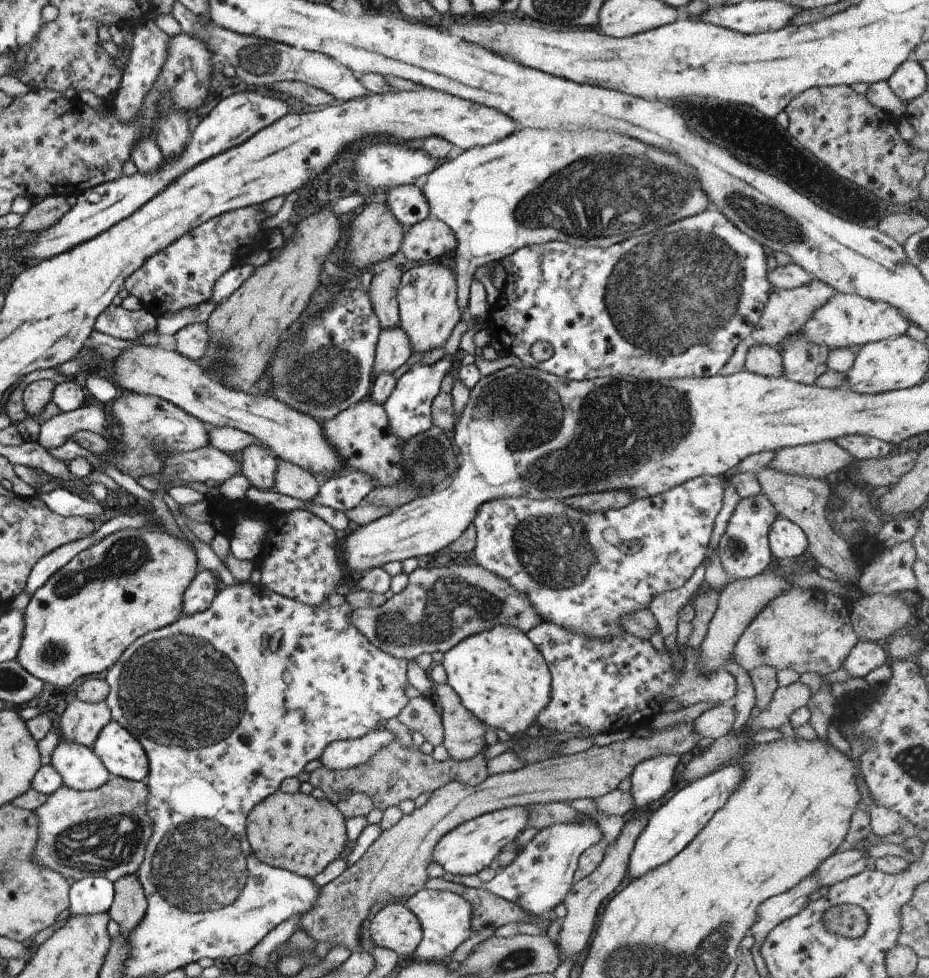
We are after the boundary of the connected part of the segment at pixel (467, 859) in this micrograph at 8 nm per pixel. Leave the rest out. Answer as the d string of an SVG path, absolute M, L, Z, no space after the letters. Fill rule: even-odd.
M526 805L505 807L485 813L448 832L436 844L433 861L453 875L478 875L484 868L495 865L500 852L508 844L514 843L519 834L529 826L528 820L529 808Z

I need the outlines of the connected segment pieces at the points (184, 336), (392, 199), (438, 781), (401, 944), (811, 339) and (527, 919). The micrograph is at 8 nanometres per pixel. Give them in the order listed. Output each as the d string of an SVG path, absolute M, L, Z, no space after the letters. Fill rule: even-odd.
M206 321L184 326L176 332L174 338L176 339L176 351L189 360L200 362L200 359L207 354L210 334Z
M401 185L386 193L387 210L403 226L415 226L429 216L429 205L421 188L415 185Z
M395 739L390 745L382 748L362 765L346 771L330 771L320 767L310 774L308 783L319 788L332 803L340 801L340 791L349 788L352 793L364 793L372 798L374 808L386 811L389 807L398 807L406 799L415 800L425 792L448 785L452 781L466 785L478 785L486 780L486 762L482 762L482 754L466 761L454 761L452 758L445 762L435 762L432 754L420 752L418 746L405 747L400 740Z
M399 903L386 906L372 918L370 936L374 945L396 952L403 961L412 959L423 938L418 918Z
M837 293L821 308L818 308L818 311L815 311L797 332L808 343L834 349L861 348L869 343L894 339L906 335L908 328L909 324L900 312L888 304L867 300L859 295Z
M469 890L466 894L473 900L472 933L466 945L454 952L454 958L464 961L470 949L489 940L496 930L510 922L536 923L544 920L525 912L518 904L498 897L486 891Z

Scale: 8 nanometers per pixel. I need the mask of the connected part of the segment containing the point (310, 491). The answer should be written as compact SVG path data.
M279 459L277 462L275 491L302 502L313 502L320 491L322 480L291 462L286 463Z

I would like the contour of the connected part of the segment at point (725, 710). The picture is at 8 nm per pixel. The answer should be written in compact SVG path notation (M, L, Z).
M731 703L723 704L704 712L694 721L695 730L703 737L717 740L733 730L736 712Z

